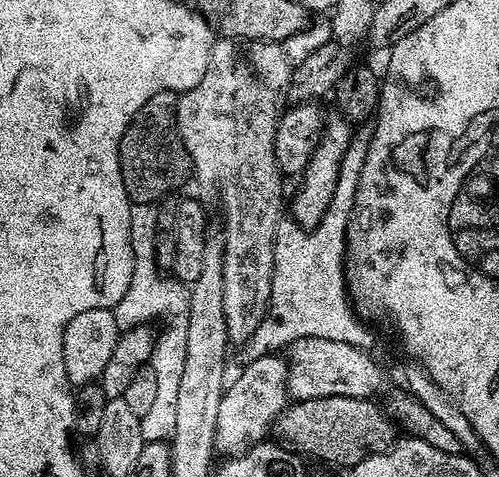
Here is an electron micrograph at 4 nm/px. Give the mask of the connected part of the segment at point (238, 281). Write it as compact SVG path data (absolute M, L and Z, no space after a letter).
M218 38L211 49L211 61L207 61L207 73L203 73L199 85L195 89L187 89L180 92L177 100L177 132L187 149L187 153L193 162L193 175L201 183L206 183L209 187L217 190L217 195L221 198L221 219L225 222L225 231L222 232L224 241L223 257L223 311L227 322L229 340L232 344L240 345L248 342L251 335L257 331L267 314L270 301L272 275L274 267L274 243L276 239L277 224L283 218L281 212L281 182L283 176L277 158L275 157L275 133L277 132L277 122L281 120L283 104L286 102L287 92L290 85L291 62L285 56L282 44L265 43L262 39L227 39Z

